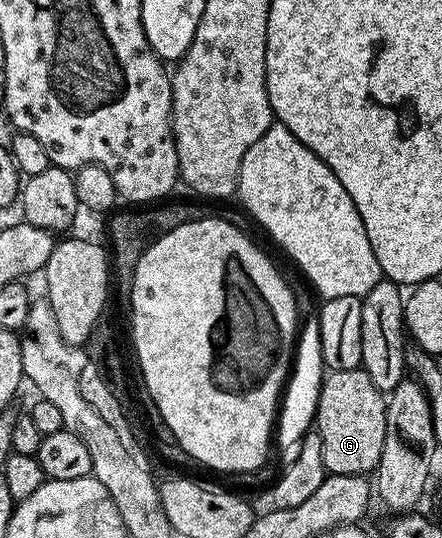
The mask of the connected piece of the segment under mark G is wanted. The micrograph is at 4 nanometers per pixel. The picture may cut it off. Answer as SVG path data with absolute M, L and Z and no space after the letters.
M362 367L340 372L328 371L320 386L319 401L316 406L313 428L321 434L322 454L325 466L332 476L362 476L371 474L379 467L381 446L385 446L385 426L387 425L387 401L384 393L373 386L373 378L363 372Z

